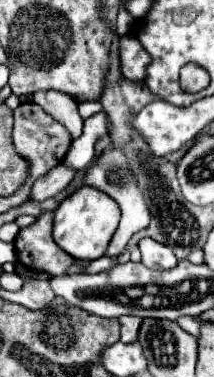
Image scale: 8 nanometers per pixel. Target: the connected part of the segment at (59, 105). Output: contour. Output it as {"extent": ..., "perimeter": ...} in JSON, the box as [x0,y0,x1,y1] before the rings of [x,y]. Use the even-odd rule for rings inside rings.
{"extent":[33,89,83,139],"perimeter":[[[53,89],[33,93],[33,103],[37,103],[43,111],[47,111],[55,121],[61,121],[65,129],[69,129],[71,137],[77,139],[83,133],[83,119],[77,111],[77,101],[65,97],[65,93],[57,93]]]}

